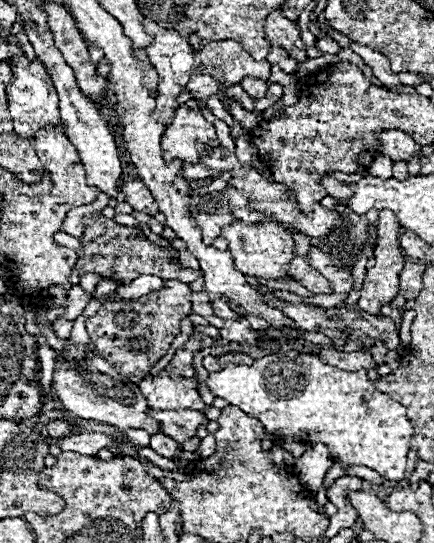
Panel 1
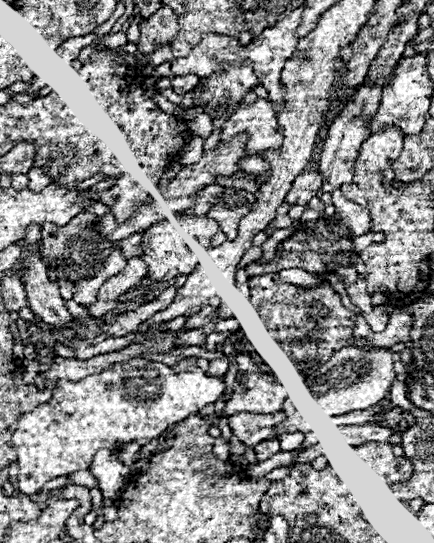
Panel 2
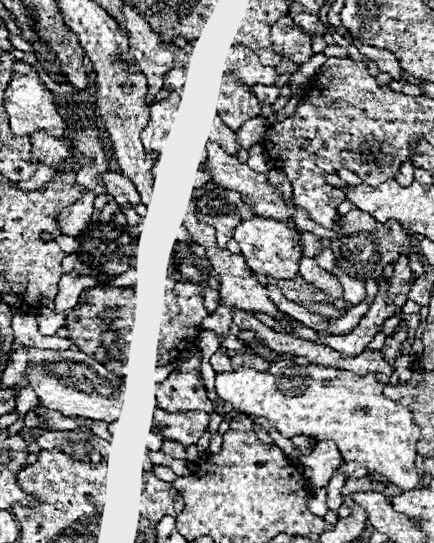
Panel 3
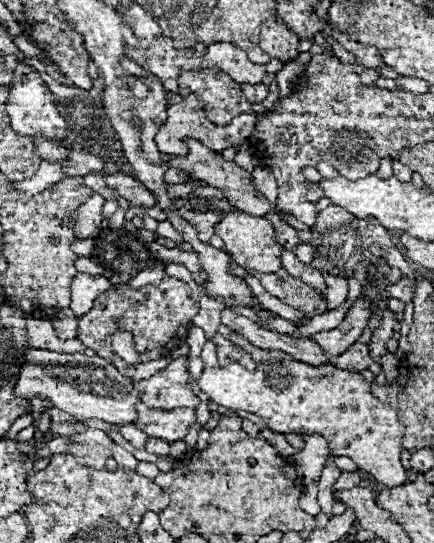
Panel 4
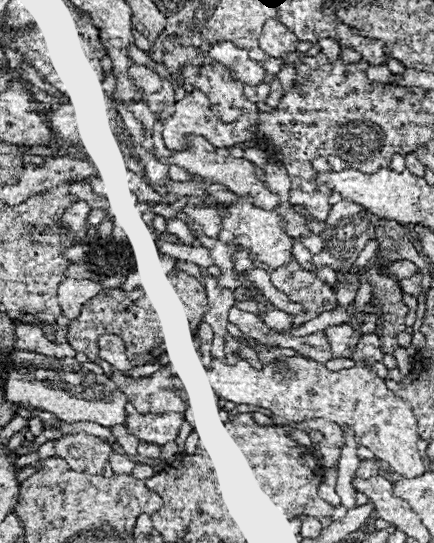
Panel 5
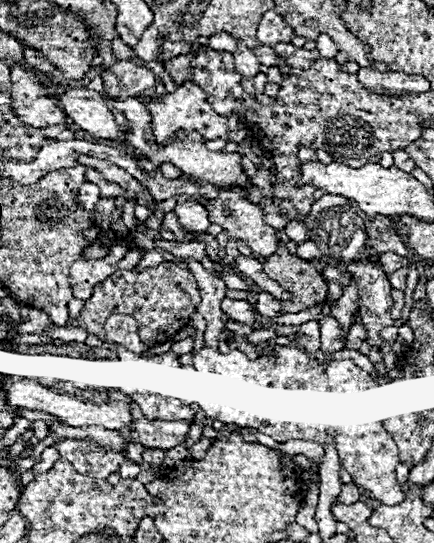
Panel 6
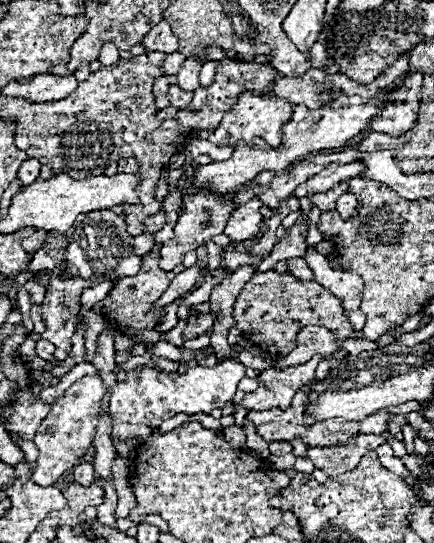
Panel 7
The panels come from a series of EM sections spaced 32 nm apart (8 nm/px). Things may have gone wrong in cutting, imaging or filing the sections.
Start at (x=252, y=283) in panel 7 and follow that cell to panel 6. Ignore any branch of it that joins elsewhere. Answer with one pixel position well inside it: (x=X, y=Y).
(x=162, y=299)

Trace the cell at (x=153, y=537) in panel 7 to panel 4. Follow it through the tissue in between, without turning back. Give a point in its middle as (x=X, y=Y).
(x=292, y=541)

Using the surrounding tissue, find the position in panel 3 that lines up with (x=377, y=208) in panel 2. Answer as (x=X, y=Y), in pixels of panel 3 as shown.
(x=51, y=207)

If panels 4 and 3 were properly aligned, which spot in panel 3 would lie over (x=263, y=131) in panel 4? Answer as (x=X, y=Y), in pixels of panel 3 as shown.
(x=275, y=134)

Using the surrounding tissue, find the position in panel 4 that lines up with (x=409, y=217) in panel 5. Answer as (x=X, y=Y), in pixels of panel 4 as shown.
(x=396, y=224)

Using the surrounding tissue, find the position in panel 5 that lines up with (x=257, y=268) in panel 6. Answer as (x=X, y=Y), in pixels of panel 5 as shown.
(x=266, y=278)

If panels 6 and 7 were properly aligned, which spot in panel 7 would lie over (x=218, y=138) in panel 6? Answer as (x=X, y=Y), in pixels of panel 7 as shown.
(x=215, y=148)

